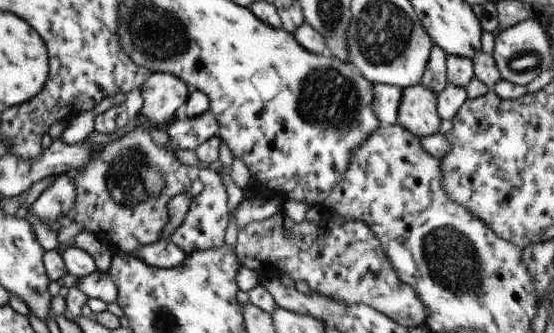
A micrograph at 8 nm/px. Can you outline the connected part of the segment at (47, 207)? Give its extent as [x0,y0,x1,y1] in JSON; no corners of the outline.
[27,173,77,220]

